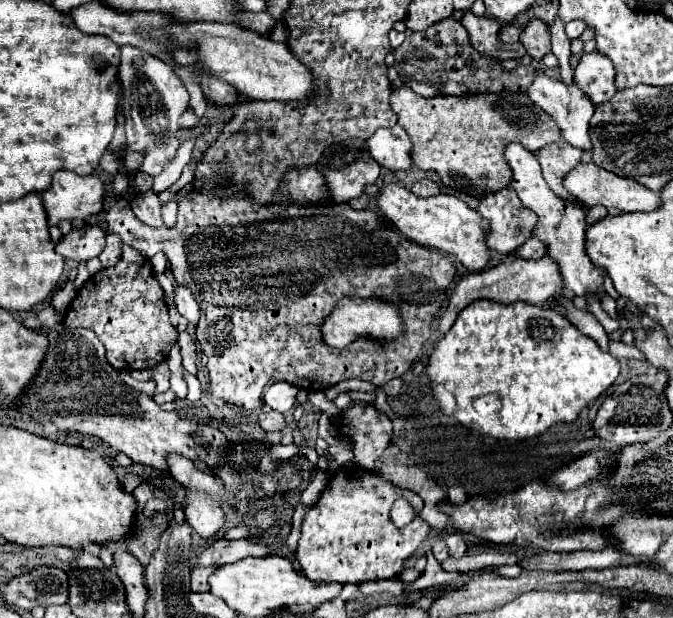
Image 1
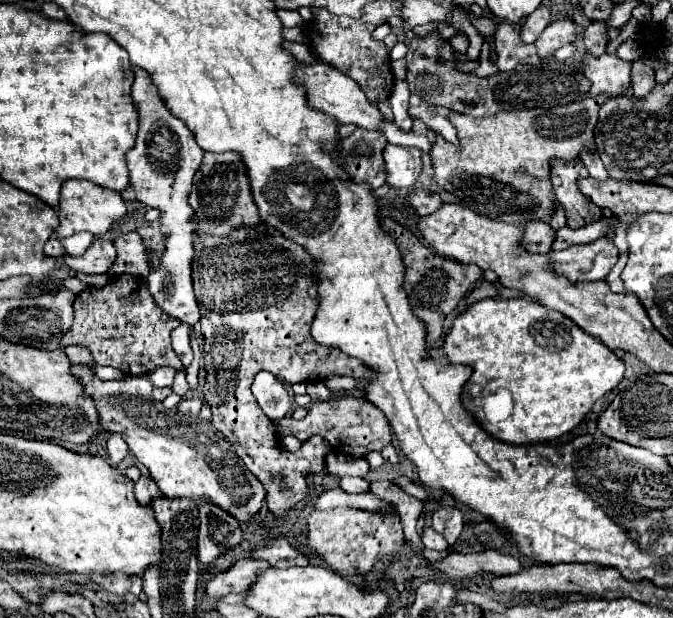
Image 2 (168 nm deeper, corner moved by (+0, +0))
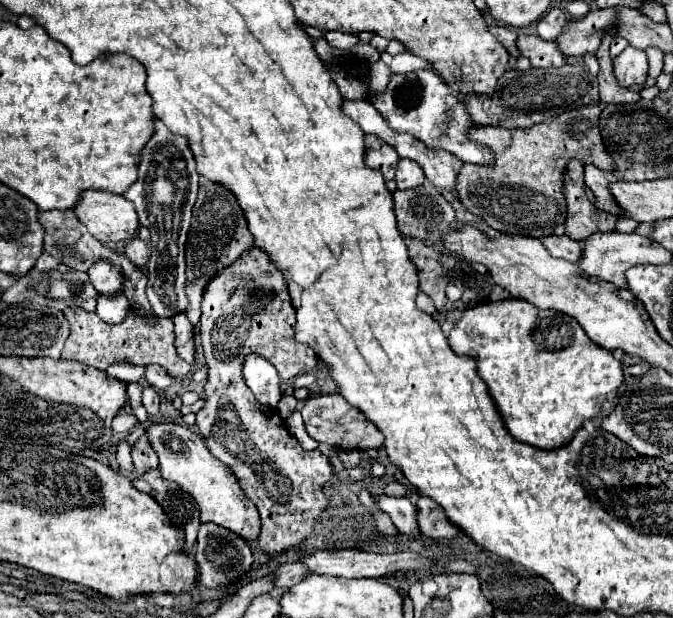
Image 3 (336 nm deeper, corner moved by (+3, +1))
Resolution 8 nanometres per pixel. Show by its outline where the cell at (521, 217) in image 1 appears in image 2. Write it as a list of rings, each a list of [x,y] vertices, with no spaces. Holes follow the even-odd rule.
[[[532,221],[524,229],[524,235],[522,235],[522,243],[528,253],[546,255],[546,253],[550,253],[552,241],[554,241],[554,229],[546,223],[540,223],[540,221]]]

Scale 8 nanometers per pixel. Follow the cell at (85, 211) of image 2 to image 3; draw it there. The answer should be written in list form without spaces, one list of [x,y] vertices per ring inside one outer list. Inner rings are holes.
[[[85,190],[73,208],[77,218],[99,242],[129,242],[139,230],[135,206],[119,194]]]

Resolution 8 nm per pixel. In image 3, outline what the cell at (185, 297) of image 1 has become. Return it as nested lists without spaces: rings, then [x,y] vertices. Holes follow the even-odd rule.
[[[155,120],[155,134],[143,148],[137,182],[123,194],[135,204],[139,222],[151,230],[151,258],[147,262],[147,298],[159,318],[171,318],[185,310],[185,240],[191,224],[191,208],[197,200],[199,174],[187,140],[169,132]]]

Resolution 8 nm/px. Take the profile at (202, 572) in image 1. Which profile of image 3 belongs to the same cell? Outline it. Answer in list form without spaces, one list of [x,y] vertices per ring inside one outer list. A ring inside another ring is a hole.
[[[287,562],[287,564],[279,564],[273,572],[275,576],[275,586],[281,586],[281,588],[289,588],[289,586],[295,586],[297,582],[301,582],[301,578],[305,578],[305,574],[309,574],[309,568],[301,562]]]

